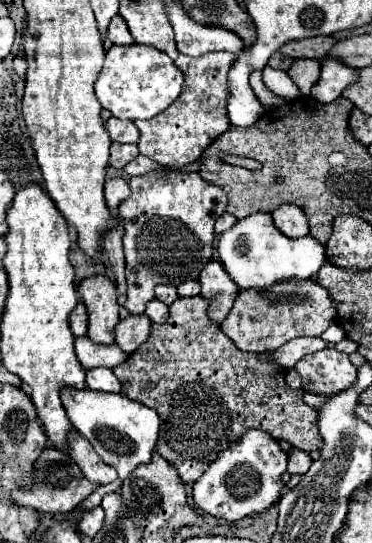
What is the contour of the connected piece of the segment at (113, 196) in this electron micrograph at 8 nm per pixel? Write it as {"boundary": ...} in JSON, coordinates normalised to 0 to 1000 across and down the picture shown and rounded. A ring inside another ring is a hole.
{"boundary":[[[315,326],[315,330],[282,333],[282,370],[288,370],[288,381],[304,392],[304,400],[315,400],[315,381],[336,363],[347,363],[347,355],[352,352],[347,352],[347,341],[336,330]]]}

